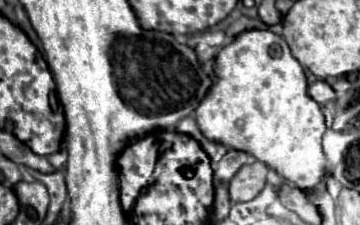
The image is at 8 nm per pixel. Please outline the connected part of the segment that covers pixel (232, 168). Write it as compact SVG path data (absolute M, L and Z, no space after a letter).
M228 150L222 160L218 162L216 170L214 170L214 178L216 180L232 180L232 176L246 164L246 154L240 150Z

